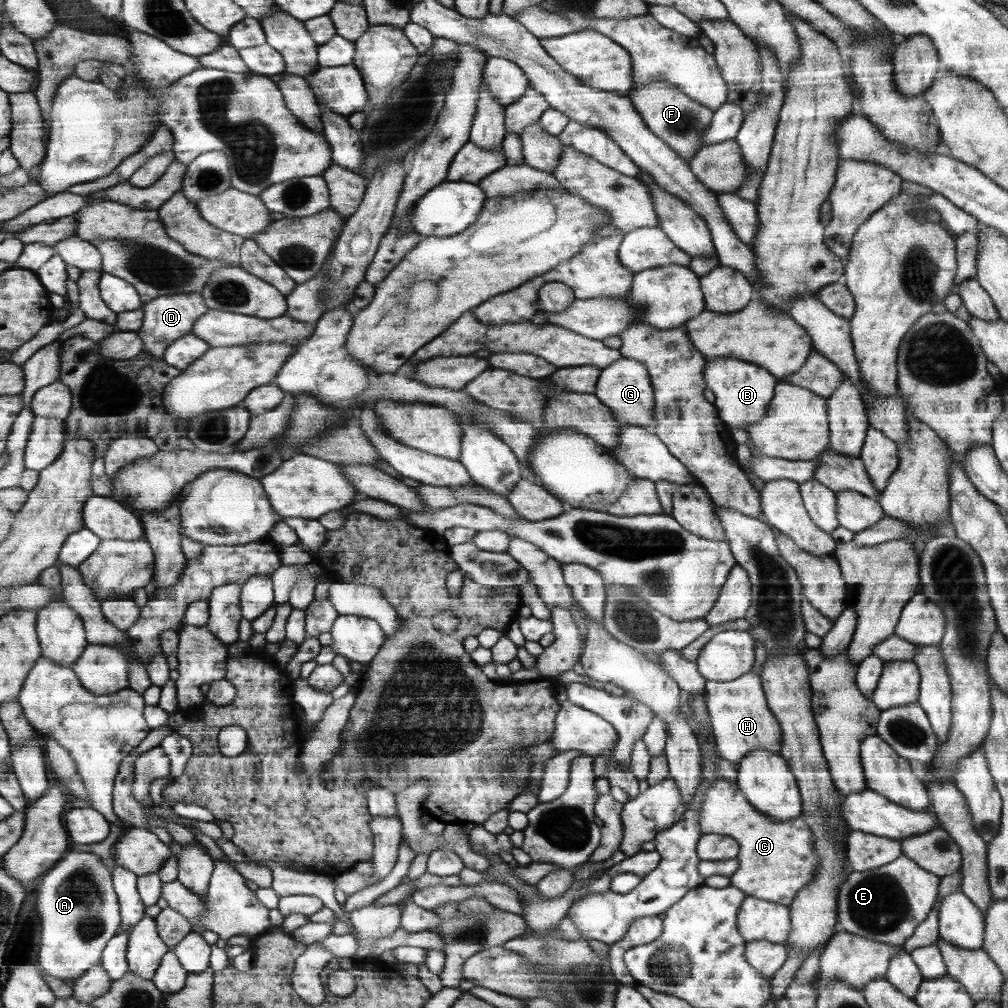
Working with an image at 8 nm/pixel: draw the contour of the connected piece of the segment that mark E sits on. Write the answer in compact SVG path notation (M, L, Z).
M900 856L880 868L864 872L853 871L850 879L841 886L839 893L839 926L837 930L851 932L876 942L902 946L914 936L915 930L927 920L931 910L935 908L940 893L940 882L942 882L942 878L939 875L924 870L924 867L907 856Z

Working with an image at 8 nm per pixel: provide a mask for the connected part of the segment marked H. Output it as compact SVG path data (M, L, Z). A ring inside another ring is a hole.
M754 671L731 681L706 682L704 694L707 698L711 730L716 739L716 749L721 758L733 762L736 771L738 771L738 762L752 751L764 749L780 754L783 743L782 727L767 705L767 695L762 684L761 675Z

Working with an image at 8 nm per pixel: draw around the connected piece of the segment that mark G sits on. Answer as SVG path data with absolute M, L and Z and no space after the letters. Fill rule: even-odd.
M622 356L616 364L602 368L594 394L612 408L615 418L620 422L645 427L652 419L656 419L655 385L647 366L636 359Z

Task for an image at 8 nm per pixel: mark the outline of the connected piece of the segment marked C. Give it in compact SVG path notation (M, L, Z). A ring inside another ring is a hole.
M718 779L704 792L704 806L699 816L703 834L723 834L739 842L739 867L730 877L730 885L739 887L746 894L768 902L791 906L799 890L812 884L819 868L815 854L815 837L806 818L798 816L791 820L772 820L756 811L748 803L746 795L736 782Z

